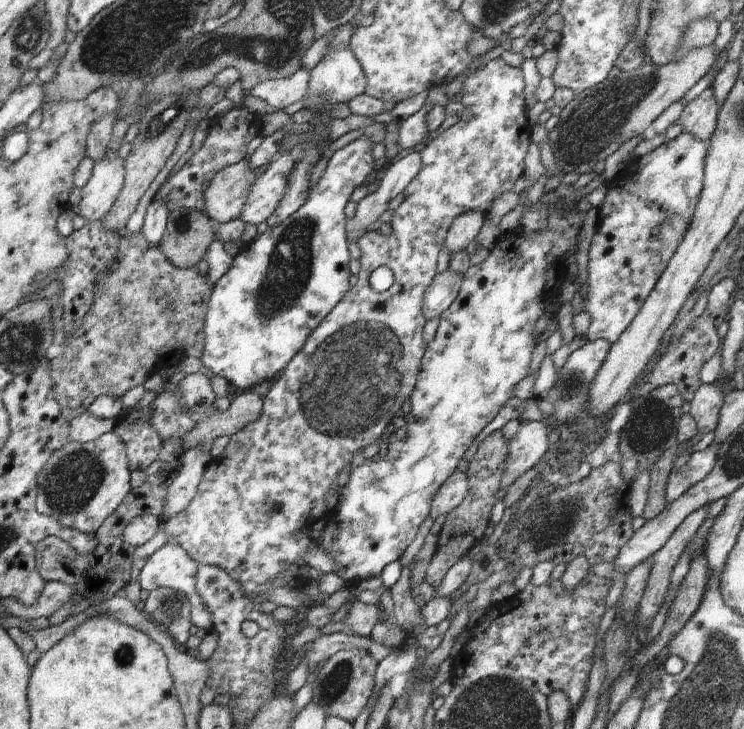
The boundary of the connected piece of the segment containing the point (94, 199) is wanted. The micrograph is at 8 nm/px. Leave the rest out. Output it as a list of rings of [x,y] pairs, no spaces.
[[[111,149],[106,150],[102,160],[94,162],[92,174],[88,182],[82,188],[82,200],[80,200],[80,213],[88,224],[94,220],[103,220],[110,212],[112,206],[118,200],[124,185],[124,160],[115,154]]]

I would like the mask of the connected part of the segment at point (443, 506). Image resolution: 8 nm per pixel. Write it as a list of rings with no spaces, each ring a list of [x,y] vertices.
[[[458,471],[450,474],[432,500],[430,518],[435,519],[440,515],[449,514],[464,501],[468,490],[469,485],[465,474]]]

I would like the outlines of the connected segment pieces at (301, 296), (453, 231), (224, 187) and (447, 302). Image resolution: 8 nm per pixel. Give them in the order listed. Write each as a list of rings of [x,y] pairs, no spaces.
[[[358,138],[332,152],[324,174],[309,191],[304,205],[278,227],[270,227],[264,234],[256,236],[233,258],[228,272],[213,286],[206,308],[201,360],[208,375],[224,378],[232,388],[244,391],[265,380],[276,379],[300,352],[326,314],[349,292],[351,258],[346,238],[348,219],[345,208],[354,190],[362,186],[371,172],[380,166],[372,156],[373,145],[368,138]]]
[[[468,210],[454,218],[443,245],[447,247],[449,254],[466,250],[470,242],[477,238],[485,220],[486,215],[478,210]]]
[[[248,159],[214,173],[205,185],[205,214],[216,224],[240,218],[250,193],[248,188],[254,180]]]
[[[449,267],[444,272],[436,274],[424,292],[422,316],[426,320],[440,318],[456,300],[462,280],[462,274],[450,270]]]

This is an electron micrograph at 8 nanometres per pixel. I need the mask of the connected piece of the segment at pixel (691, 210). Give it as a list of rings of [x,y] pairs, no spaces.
[[[681,133],[646,156],[629,160],[625,169],[609,182],[606,198],[598,212],[598,228],[588,252],[588,292],[581,303],[582,312],[588,313],[591,318],[585,334],[587,341],[604,339],[614,343],[640,312],[692,223],[700,194],[704,189],[706,154],[707,145],[704,142],[690,134]]]

